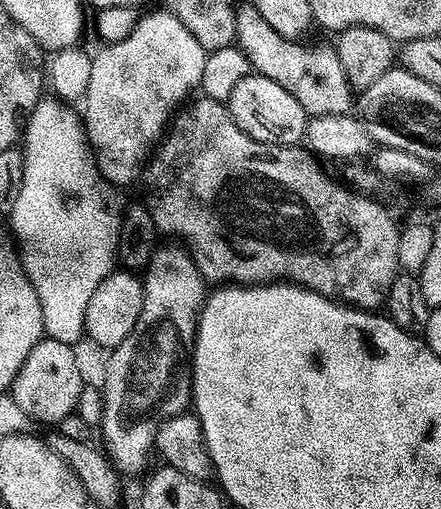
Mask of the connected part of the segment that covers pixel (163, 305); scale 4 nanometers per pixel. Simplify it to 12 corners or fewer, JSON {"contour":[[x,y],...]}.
{"contour":[[157,247],[142,314],[107,353],[98,429],[136,476],[194,400],[206,281]]}

